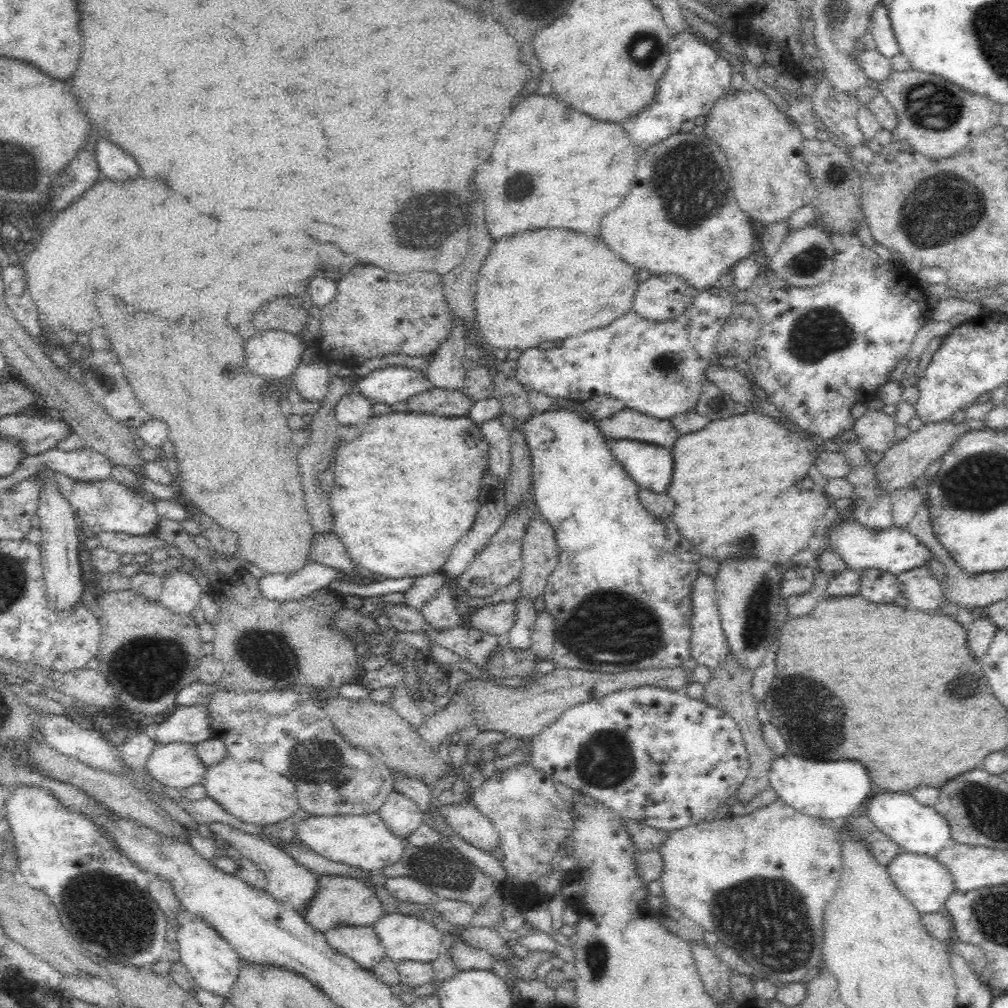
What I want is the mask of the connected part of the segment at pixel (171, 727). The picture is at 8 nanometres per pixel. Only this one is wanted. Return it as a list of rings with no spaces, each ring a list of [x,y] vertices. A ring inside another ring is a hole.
[[[202,705],[176,709],[164,722],[156,725],[151,734],[157,746],[166,746],[176,742],[196,745],[210,739],[214,733],[207,706]]]

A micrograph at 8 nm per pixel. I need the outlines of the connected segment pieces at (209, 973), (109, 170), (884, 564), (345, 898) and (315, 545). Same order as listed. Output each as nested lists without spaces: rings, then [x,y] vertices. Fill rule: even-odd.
[[[184,916],[177,930],[177,943],[179,960],[192,975],[196,989],[206,990],[215,996],[229,1000],[230,992],[240,972],[241,960],[230,943],[226,942],[206,921],[192,916]]]
[[[104,138],[98,139],[94,157],[98,163],[100,176],[114,180],[114,182],[134,180],[138,176],[140,168],[136,164],[136,160]]]
[[[838,518],[828,526],[823,545],[830,547],[844,563],[846,568],[863,571],[866,569],[878,569],[897,575],[924,566],[926,560],[932,558],[932,552],[920,543],[909,531],[908,527],[897,527],[874,530],[860,524],[855,519],[843,520]]]
[[[318,875],[316,892],[314,892],[312,900],[308,902],[302,916],[312,928],[324,933],[329,928],[344,925],[372,927],[372,924],[384,913],[385,910],[378,897],[374,895],[374,891],[368,885],[364,885],[362,881],[338,875]]]
[[[326,533],[325,535],[315,534],[314,541],[312,541],[309,557],[311,560],[319,562],[327,567],[332,567],[337,572],[356,577],[359,571],[356,568],[352,558],[344,548],[344,544],[340,542],[335,533]]]

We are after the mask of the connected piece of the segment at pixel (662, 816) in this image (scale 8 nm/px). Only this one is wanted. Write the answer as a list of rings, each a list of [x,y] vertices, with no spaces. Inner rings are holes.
[[[643,686],[616,691],[599,699],[590,699],[566,710],[555,722],[552,722],[542,732],[530,738],[528,746],[530,753],[525,756],[524,763],[532,766],[535,770],[542,770],[550,779],[566,785],[574,791],[590,796],[612,811],[618,813],[623,819],[632,819],[663,831],[675,831],[693,824],[698,824],[710,819],[716,808],[733,801],[735,792],[745,782],[750,763],[745,743],[737,723],[726,713],[718,708],[713,708],[703,700],[690,698],[681,690],[670,690],[662,687]]]

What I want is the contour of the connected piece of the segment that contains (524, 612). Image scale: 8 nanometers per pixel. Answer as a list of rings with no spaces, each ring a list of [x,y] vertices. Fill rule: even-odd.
[[[518,597],[517,614],[514,626],[503,636],[503,646],[508,646],[509,650],[528,650],[531,648],[531,634],[534,630],[536,620],[536,608],[530,599]]]

